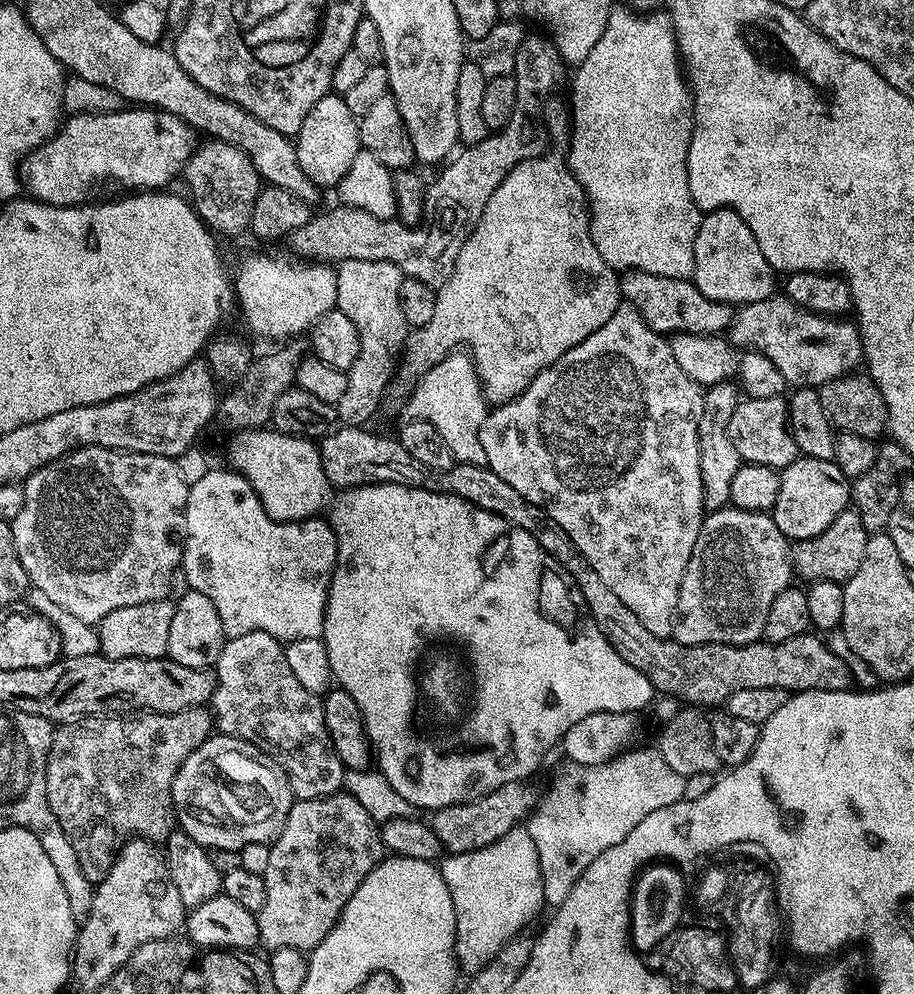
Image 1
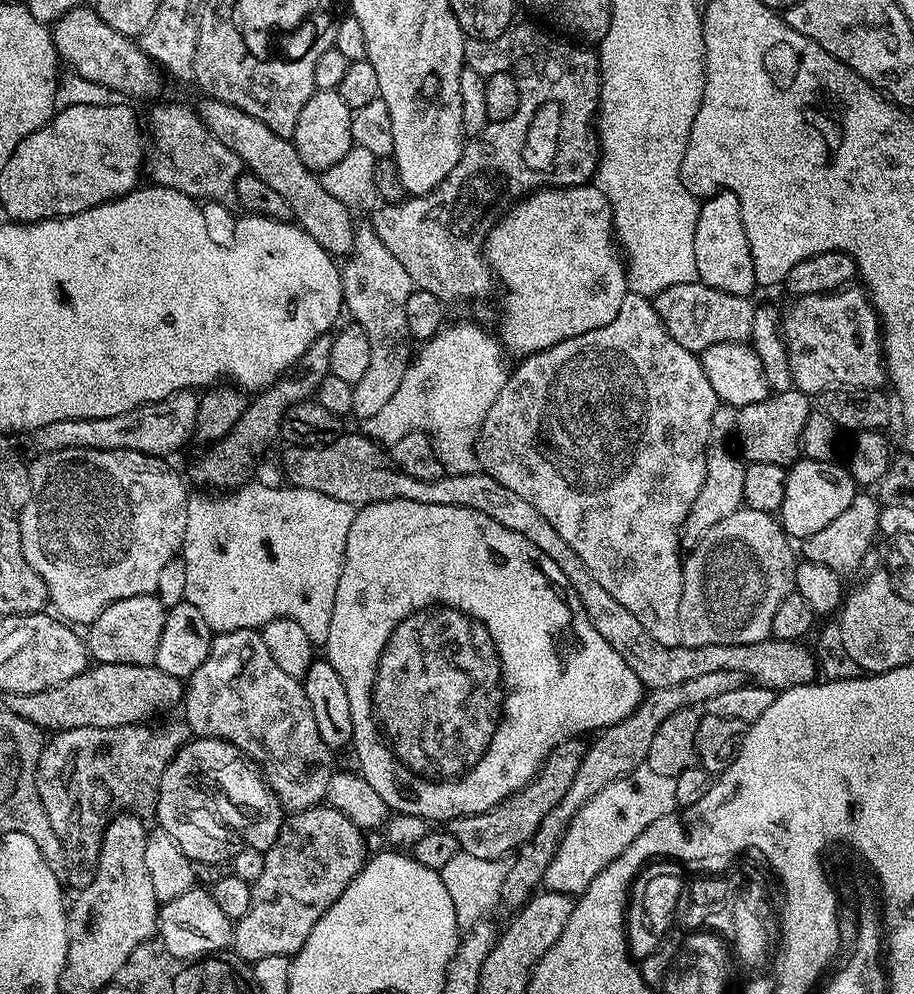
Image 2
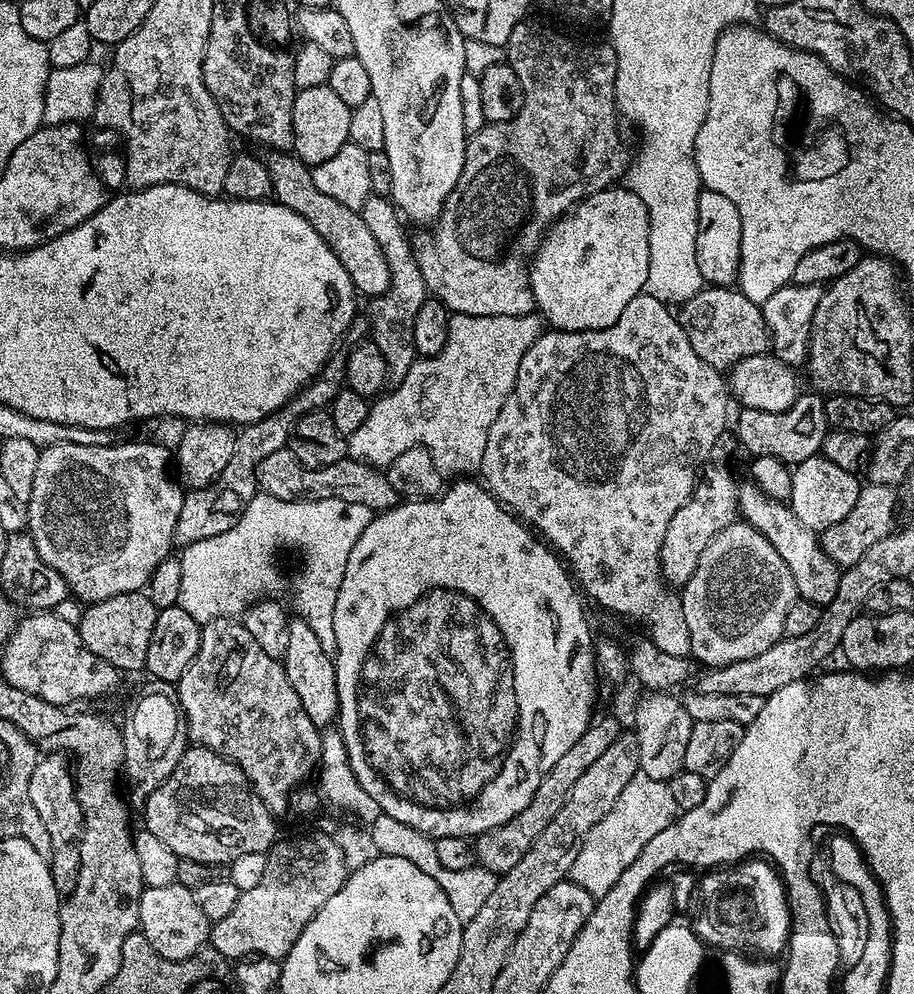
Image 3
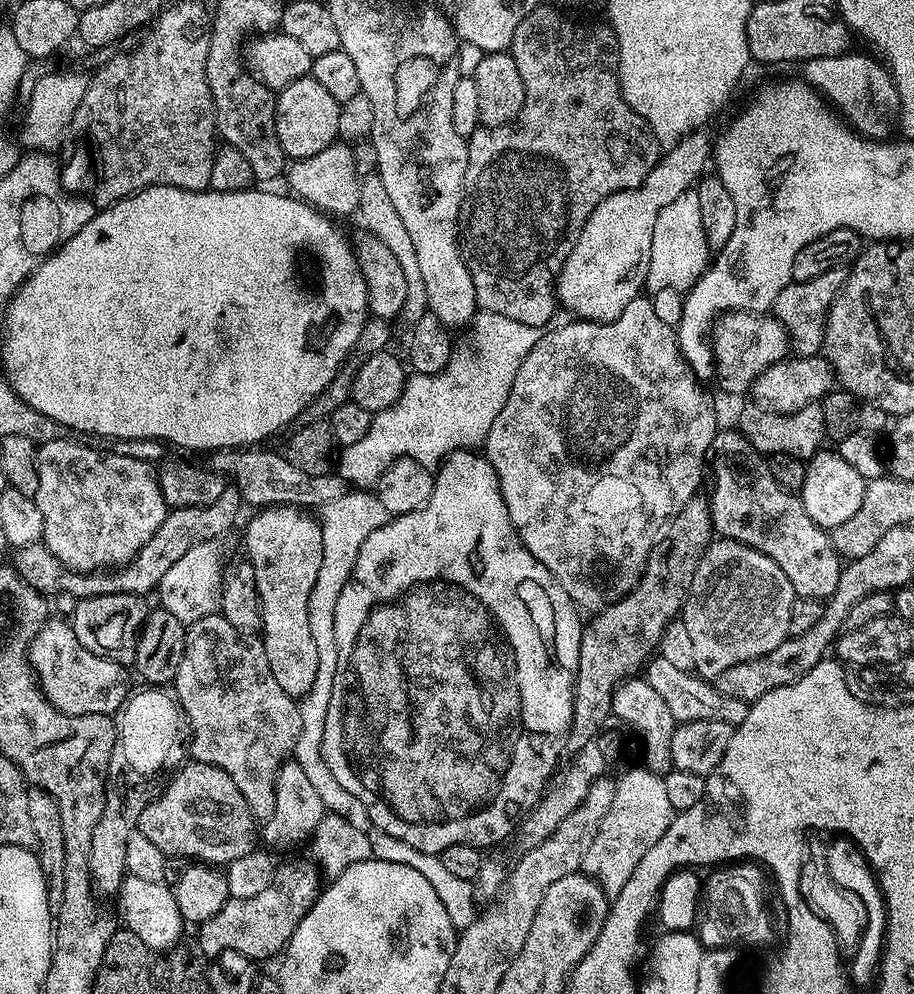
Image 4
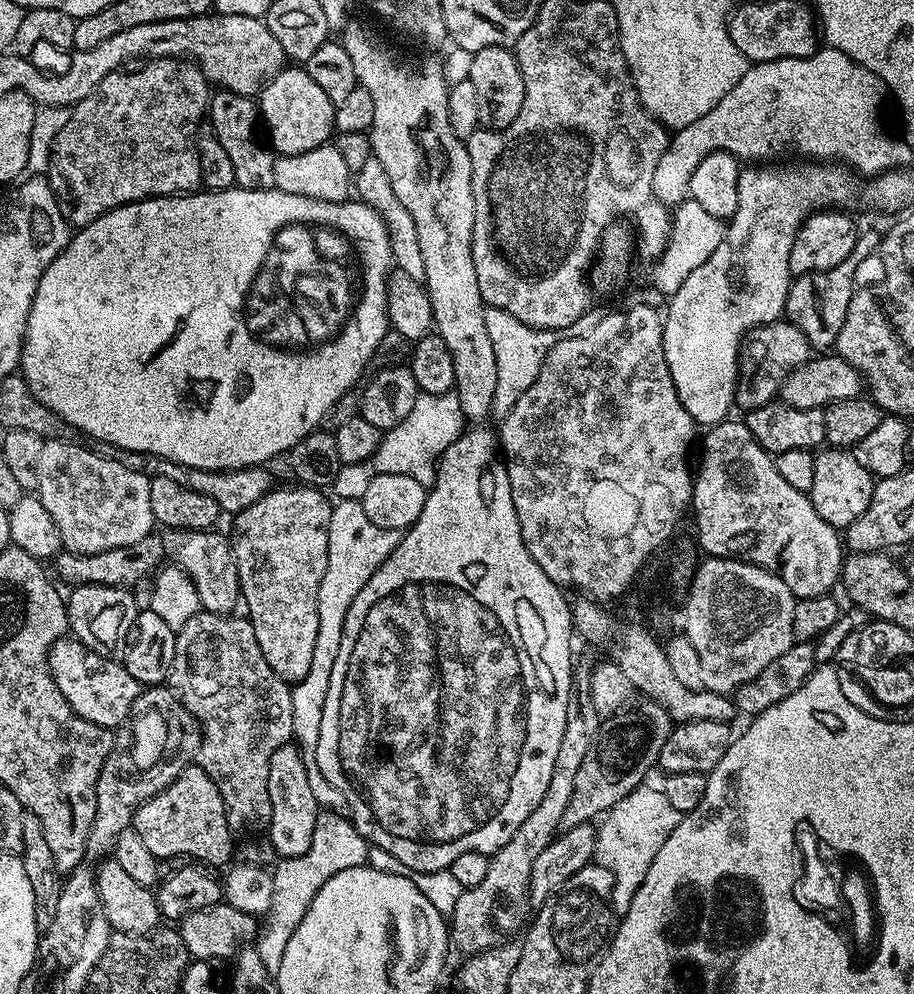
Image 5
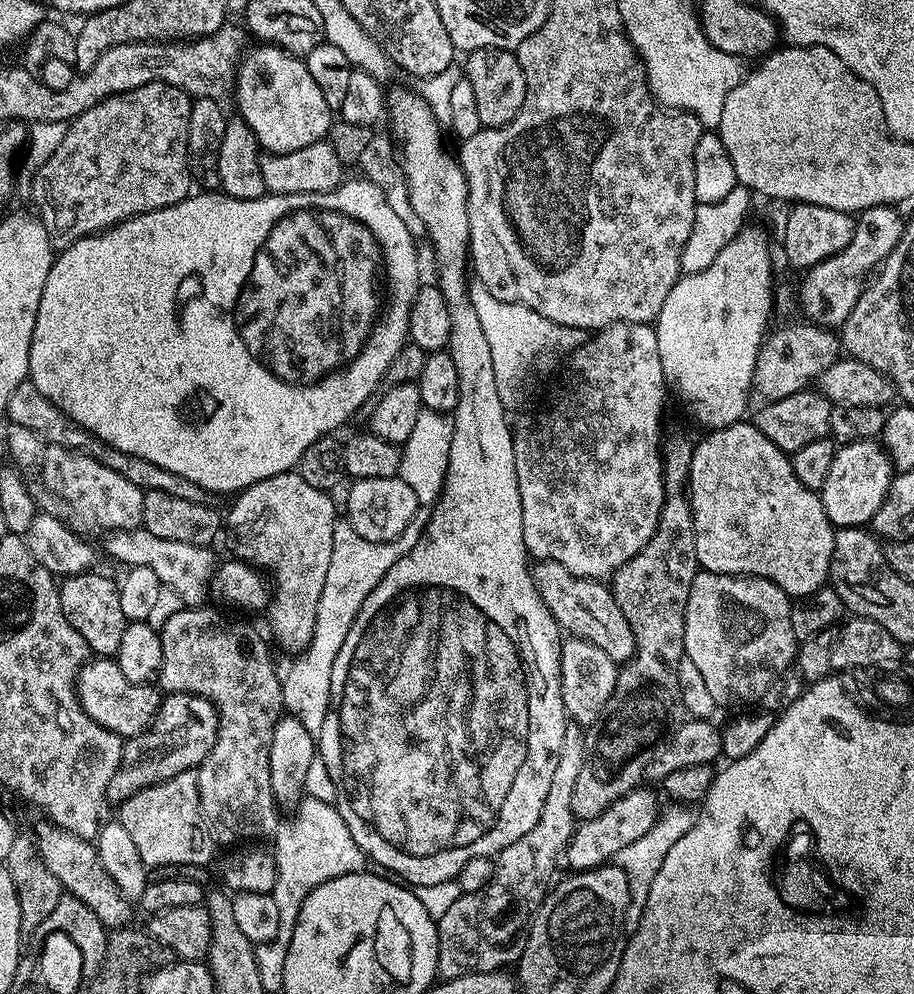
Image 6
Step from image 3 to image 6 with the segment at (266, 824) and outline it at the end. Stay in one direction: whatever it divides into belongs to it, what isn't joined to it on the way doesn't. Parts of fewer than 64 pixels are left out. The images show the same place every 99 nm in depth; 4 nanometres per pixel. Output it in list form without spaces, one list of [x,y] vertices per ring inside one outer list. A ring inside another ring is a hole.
[[[195,771],[179,772],[166,782],[138,790],[138,794],[118,805],[118,812],[119,824],[130,833],[138,855],[149,869],[211,862],[214,837],[200,809]]]

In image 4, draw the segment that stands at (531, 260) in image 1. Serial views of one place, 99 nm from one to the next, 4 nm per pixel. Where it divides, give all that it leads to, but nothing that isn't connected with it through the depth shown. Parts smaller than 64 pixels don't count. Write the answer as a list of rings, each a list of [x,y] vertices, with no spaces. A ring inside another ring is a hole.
[[[704,130],[691,132],[671,145],[639,188],[615,192],[598,202],[556,279],[556,299],[563,311],[565,308],[573,312],[573,317],[605,324],[617,320],[622,310],[637,300],[648,282],[650,246],[654,242],[654,222],[658,222],[658,214],[670,206],[674,198],[689,191],[701,179],[703,168],[707,164],[709,167],[714,144],[706,133]]]

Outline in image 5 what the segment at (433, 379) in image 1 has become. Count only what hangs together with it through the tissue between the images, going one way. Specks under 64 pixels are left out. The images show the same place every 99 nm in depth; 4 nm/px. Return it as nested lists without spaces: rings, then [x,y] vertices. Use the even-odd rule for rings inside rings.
[[[485,307],[486,330],[490,333],[490,342],[494,342],[494,358],[498,358],[498,390],[494,390],[492,403],[495,415],[504,417],[512,409],[514,402],[530,390],[534,378],[538,378],[538,370],[542,370],[542,362],[546,354],[556,345],[556,332],[548,332],[545,328],[531,328],[526,322],[518,322],[514,314],[506,314],[506,310]],[[420,395],[414,402],[414,410],[406,414],[406,418],[398,426],[387,429],[380,437],[380,445],[371,460],[365,464],[341,464],[338,478],[330,486],[336,491],[335,499],[360,500],[366,494],[366,486],[378,474],[406,474],[418,478],[425,486],[436,481],[436,465],[440,455],[454,443],[461,434],[461,425],[436,424],[437,397]]]

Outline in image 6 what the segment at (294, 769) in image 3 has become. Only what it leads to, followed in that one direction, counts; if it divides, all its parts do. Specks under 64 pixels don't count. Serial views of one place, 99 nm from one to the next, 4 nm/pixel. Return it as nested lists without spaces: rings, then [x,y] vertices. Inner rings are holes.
[[[184,606],[178,614],[170,614],[170,618],[166,618],[163,628],[159,629],[162,666],[158,684],[168,694],[189,692],[205,696],[220,715],[214,750],[210,750],[203,764],[195,769],[200,809],[213,837],[224,844],[232,844],[235,840],[264,840],[267,836],[269,839],[275,837],[282,823],[270,786],[270,744],[275,724],[282,717],[282,676],[279,671],[276,673],[268,657],[267,639],[264,641],[250,625],[240,620],[227,620],[222,613],[208,607]]]

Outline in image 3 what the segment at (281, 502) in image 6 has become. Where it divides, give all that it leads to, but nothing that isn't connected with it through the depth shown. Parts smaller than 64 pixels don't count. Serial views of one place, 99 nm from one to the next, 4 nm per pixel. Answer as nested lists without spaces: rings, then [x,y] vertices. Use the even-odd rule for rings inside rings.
[[[289,619],[288,641],[282,663],[286,678],[290,678],[290,686],[294,686],[294,694],[298,694],[298,702],[302,702],[302,710],[310,714],[310,722],[321,730],[335,725],[340,715],[336,661],[333,653],[322,650],[322,642],[318,642],[314,630],[310,630],[304,620]]]

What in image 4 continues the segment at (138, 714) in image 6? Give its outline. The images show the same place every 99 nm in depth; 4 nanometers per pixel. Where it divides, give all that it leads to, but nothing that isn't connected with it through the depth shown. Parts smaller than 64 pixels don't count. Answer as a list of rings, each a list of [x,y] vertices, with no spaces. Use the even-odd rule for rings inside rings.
[[[49,618],[32,640],[27,657],[36,674],[40,691],[62,714],[112,716],[119,712],[130,695],[129,669],[117,660],[95,656],[90,650],[86,650],[86,646],[78,642],[78,634],[74,634],[67,619]]]

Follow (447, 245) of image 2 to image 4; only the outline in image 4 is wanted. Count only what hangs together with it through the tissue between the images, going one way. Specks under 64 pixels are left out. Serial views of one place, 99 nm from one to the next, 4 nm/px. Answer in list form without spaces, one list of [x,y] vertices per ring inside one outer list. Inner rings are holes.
[[[541,3],[530,14],[526,14],[522,22],[518,22],[518,30],[514,30],[510,51],[514,62],[518,62],[518,74],[522,74],[522,82],[526,86],[526,102],[514,124],[507,124],[501,128],[481,126],[467,140],[468,165],[464,179],[464,206],[458,229],[460,251],[464,253],[464,261],[474,282],[477,305],[485,312],[502,314],[506,318],[514,318],[514,322],[523,322],[525,326],[534,326],[538,329],[553,323],[552,315],[558,312],[556,279],[564,269],[566,258],[570,258],[574,250],[574,242],[578,242],[598,202],[602,202],[615,192],[639,188],[650,174],[650,170],[654,170],[656,161],[662,155],[662,145],[653,134],[652,127],[628,105],[620,89],[620,51],[616,45],[616,35],[611,23],[587,24],[584,20],[571,20],[568,16],[571,15],[559,7],[551,8],[550,5]]]

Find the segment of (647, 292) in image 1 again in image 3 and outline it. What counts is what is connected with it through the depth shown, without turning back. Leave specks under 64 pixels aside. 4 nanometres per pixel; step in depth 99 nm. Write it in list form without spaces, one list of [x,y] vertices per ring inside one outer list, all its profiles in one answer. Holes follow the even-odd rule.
[[[705,286],[694,298],[690,298],[678,312],[678,319],[684,328],[694,354],[702,358],[717,372],[727,373],[742,358],[768,352],[768,327],[761,305],[750,302],[746,294],[732,286]]]

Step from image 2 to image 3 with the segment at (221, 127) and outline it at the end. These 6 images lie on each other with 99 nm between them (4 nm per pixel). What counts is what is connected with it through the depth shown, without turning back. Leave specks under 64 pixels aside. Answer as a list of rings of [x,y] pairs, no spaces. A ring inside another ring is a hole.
[[[269,151],[266,156],[268,173],[272,179],[272,196],[275,203],[294,210],[294,214],[302,214],[314,230],[334,250],[336,261],[346,270],[349,281],[355,286],[361,297],[375,298],[390,286],[390,266],[386,266],[386,257],[378,247],[378,238],[370,234],[368,221],[361,218],[359,212],[350,210],[350,206],[342,206],[334,198],[329,198],[314,186],[312,171],[309,165],[301,162],[291,151]]]

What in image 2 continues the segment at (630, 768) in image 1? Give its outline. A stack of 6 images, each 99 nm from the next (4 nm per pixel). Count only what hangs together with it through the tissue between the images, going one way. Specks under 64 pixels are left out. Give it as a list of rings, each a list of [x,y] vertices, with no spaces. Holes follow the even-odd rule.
[[[641,766],[598,790],[598,794],[590,797],[569,822],[554,858],[550,858],[546,866],[543,887],[550,892],[579,897],[590,882],[594,882],[594,878],[598,878],[598,874],[602,874],[602,870],[606,870],[606,866],[610,866],[610,862],[614,862],[614,858],[618,858],[622,850],[626,850],[626,846],[630,846],[630,842],[650,826],[650,822],[658,822],[658,818],[677,811],[675,781],[674,776],[658,774]]]

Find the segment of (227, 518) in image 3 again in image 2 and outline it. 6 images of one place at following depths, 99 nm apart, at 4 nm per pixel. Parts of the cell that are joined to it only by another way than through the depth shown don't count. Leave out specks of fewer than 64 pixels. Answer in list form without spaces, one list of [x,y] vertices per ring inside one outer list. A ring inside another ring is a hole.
[[[320,336],[306,354],[302,354],[299,364],[287,374],[275,380],[269,388],[263,389],[249,399],[248,409],[238,418],[234,430],[216,441],[207,449],[200,460],[200,468],[192,472],[196,480],[204,484],[228,484],[224,486],[243,486],[253,479],[256,459],[272,444],[272,439],[280,436],[282,418],[291,404],[315,397],[320,383],[330,375],[330,346],[332,336]]]

